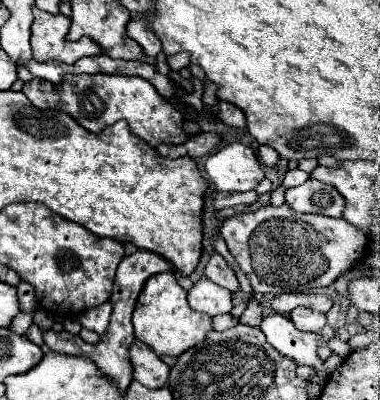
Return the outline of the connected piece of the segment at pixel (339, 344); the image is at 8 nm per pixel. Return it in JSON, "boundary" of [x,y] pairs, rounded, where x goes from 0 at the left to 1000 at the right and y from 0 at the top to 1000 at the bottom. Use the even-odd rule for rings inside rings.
{"boundary":[[[879,843],[863,853],[866,870],[879,885],[897,890],[900,895],[913,895],[924,883],[921,868],[913,855],[900,853],[889,843]]]}

